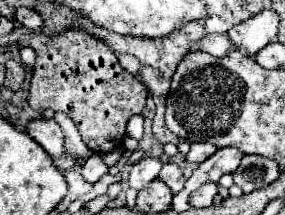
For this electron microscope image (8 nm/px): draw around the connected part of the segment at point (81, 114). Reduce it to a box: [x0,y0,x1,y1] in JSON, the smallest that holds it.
[19,29,147,153]

